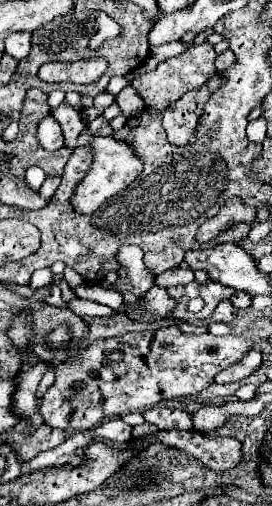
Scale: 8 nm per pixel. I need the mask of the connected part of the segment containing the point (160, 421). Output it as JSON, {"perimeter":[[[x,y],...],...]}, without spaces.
{"perimeter":[[[154,407],[144,411],[144,419],[148,423],[158,425],[158,429],[180,429],[180,431],[190,431],[190,415],[184,409],[164,409],[164,407]]]}

